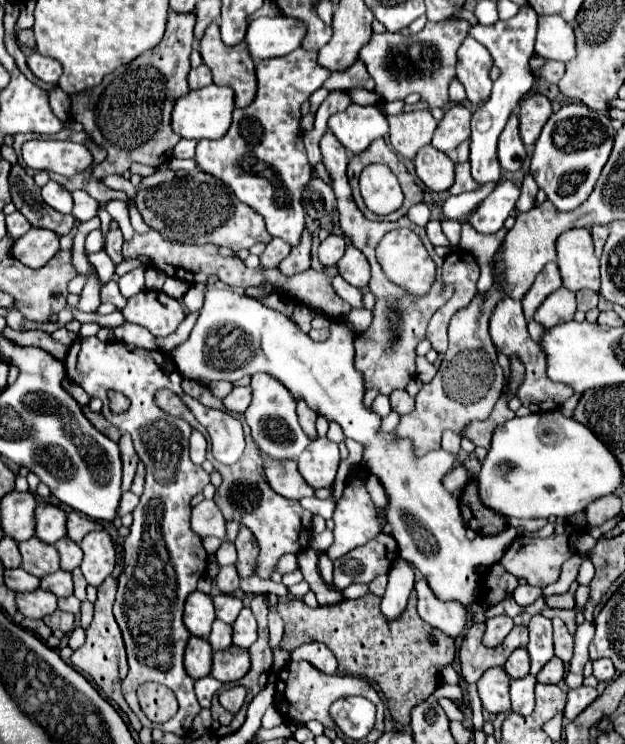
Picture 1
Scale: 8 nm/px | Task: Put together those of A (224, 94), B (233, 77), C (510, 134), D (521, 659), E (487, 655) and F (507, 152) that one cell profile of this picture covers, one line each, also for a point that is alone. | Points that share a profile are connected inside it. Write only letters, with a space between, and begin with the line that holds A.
A
B
C F
D
E

